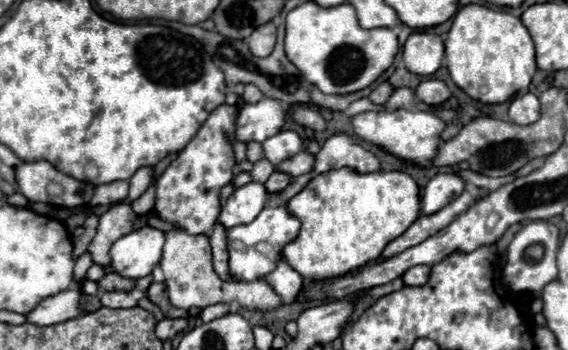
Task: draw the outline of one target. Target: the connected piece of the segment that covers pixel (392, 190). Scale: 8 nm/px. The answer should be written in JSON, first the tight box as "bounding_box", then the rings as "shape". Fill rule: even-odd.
{"bounding_box":[282,167,420,281],"shape":[[[344,167],[316,175],[300,193],[288,199],[286,209],[300,221],[300,231],[294,241],[284,245],[282,257],[304,281],[320,281],[376,261],[384,247],[416,221],[420,189],[404,171],[358,173]]]}

